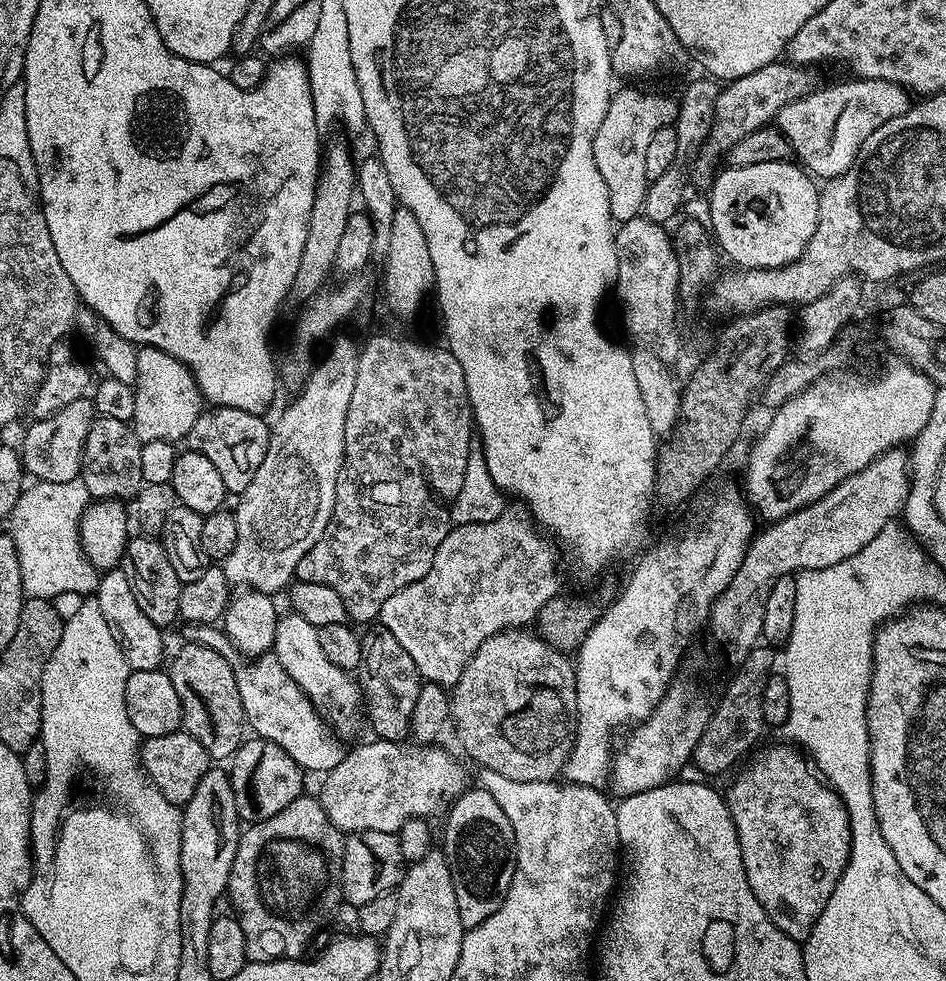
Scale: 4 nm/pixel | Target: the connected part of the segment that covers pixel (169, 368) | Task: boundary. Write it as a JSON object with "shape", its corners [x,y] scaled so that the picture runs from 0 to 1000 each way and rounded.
{"shape":[[[145,354],[146,385],[142,392],[142,426],[137,429],[144,444],[153,449],[193,450],[201,442],[201,434],[209,430],[218,409],[203,379],[188,365],[166,355]]]}

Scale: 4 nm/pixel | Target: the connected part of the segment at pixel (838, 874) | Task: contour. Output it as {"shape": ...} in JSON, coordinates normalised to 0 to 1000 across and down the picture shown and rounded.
{"shape":[[[829,756],[823,757],[818,759],[817,762],[810,764],[788,785],[786,792],[779,799],[771,801],[770,807],[767,806],[767,814],[772,830],[776,834],[776,842],[780,846],[780,858],[784,866],[784,881],[789,887],[789,895],[793,899],[793,907],[797,907],[797,915],[801,915],[801,919],[805,919],[805,928],[810,928],[810,932],[816,937],[818,944],[822,944],[822,948],[830,950],[837,958],[849,960],[854,957],[854,953],[860,948],[869,928],[873,928],[873,924],[877,919],[877,911],[882,911],[882,903],[886,903],[886,895],[890,895],[890,891],[896,882],[899,866],[901,865],[899,834],[894,822],[888,817],[888,810],[864,790],[859,780],[852,774],[851,768],[845,761],[834,760]]]}

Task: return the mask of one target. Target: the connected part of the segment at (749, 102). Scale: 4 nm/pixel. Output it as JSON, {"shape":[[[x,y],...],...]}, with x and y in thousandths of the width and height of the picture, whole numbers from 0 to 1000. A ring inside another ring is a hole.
{"shape":[[[821,63],[805,67],[805,71],[797,71],[797,75],[771,82],[760,91],[754,110],[753,129],[738,151],[740,160],[736,163],[736,171],[745,186],[754,182],[757,162],[768,157],[776,145],[789,141],[789,137],[797,137],[797,133],[813,129],[832,106],[859,93],[860,85],[858,86],[858,77],[854,73],[857,72],[850,67]]]}

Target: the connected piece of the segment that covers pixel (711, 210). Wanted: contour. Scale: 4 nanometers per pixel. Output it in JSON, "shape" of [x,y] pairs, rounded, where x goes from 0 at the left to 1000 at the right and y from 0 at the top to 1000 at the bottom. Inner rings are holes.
{"shape":[[[815,163],[814,165],[801,165],[801,169],[780,169],[779,171],[766,170],[765,175],[758,174],[755,182],[752,185],[753,201],[746,204],[748,210],[748,223],[751,225],[751,236],[755,242],[756,248],[759,250],[760,256],[765,257],[772,264],[776,265],[785,273],[826,273],[835,267],[839,267],[850,256],[856,247],[856,243],[860,243],[860,234],[867,225],[867,198],[865,188],[862,182],[849,170],[842,169],[840,166],[831,163]]]}

